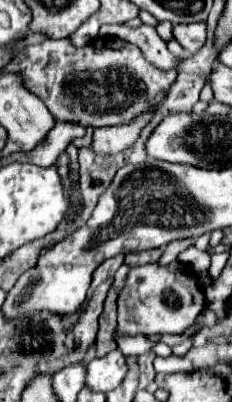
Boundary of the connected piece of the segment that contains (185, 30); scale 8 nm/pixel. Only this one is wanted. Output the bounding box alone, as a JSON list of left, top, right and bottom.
[173,23,207,53]

